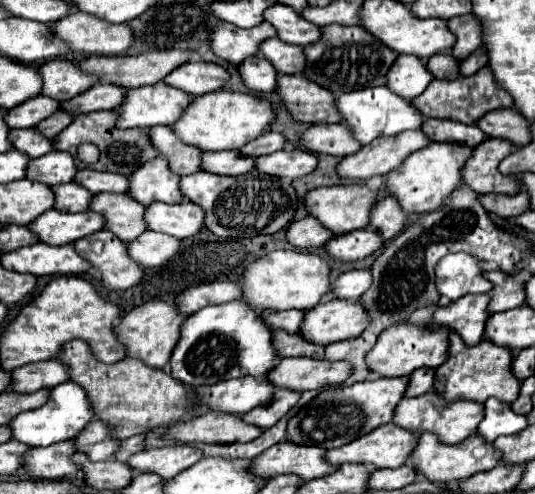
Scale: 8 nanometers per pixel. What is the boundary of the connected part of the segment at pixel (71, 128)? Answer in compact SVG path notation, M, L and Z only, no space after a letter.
M107 110L107 112L91 112L91 114L77 114L75 120L55 138L55 146L57 150L65 150L73 156L77 156L77 150L81 144L95 144L101 152L101 158L95 164L89 164L87 168L93 170L105 170L105 172L119 172L125 176L131 176L141 164L145 164L147 160L159 158L161 154L157 152L157 148L153 148L153 142L149 140L149 134L145 130L139 128L131 128L131 130L117 130L115 128L117 122L117 110Z

